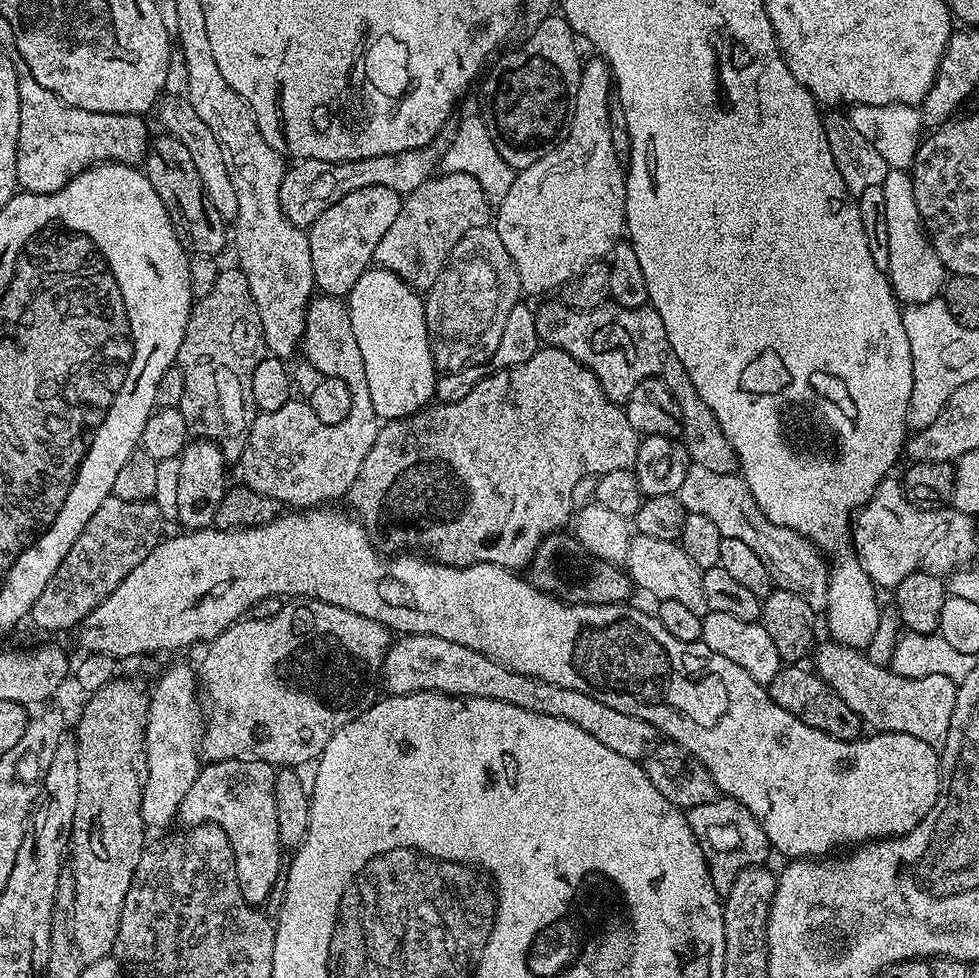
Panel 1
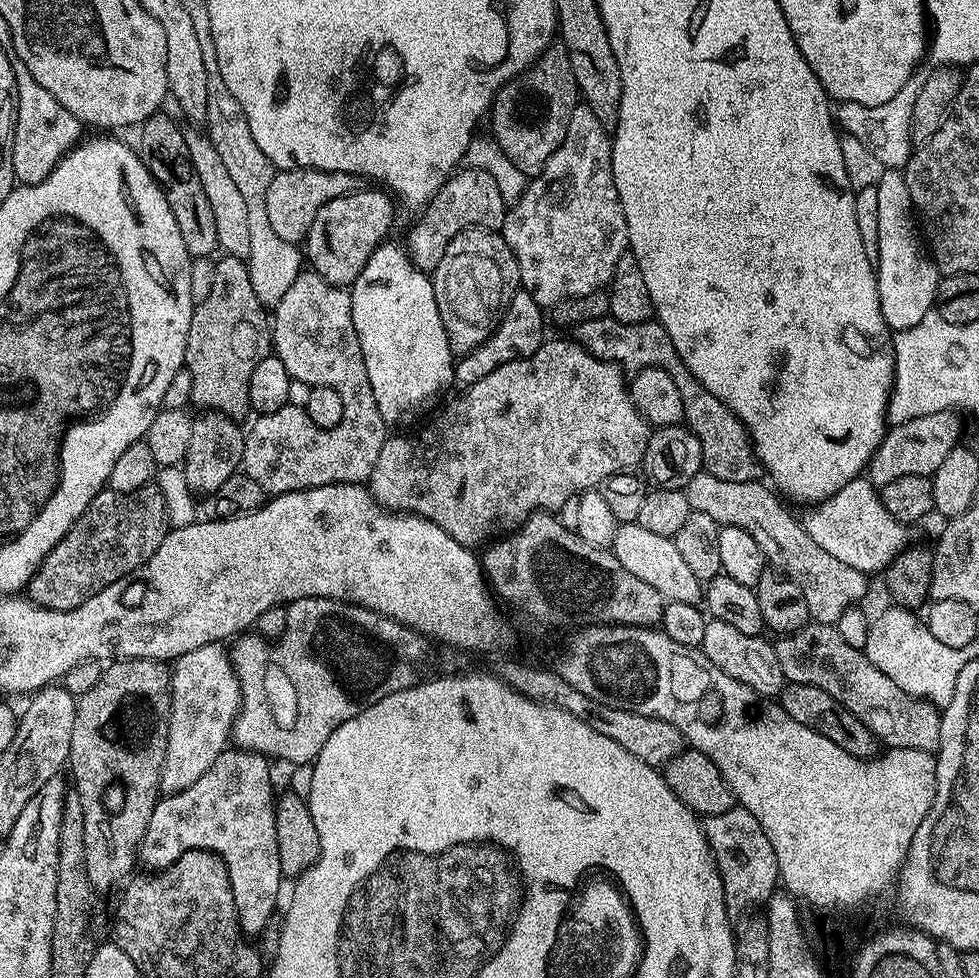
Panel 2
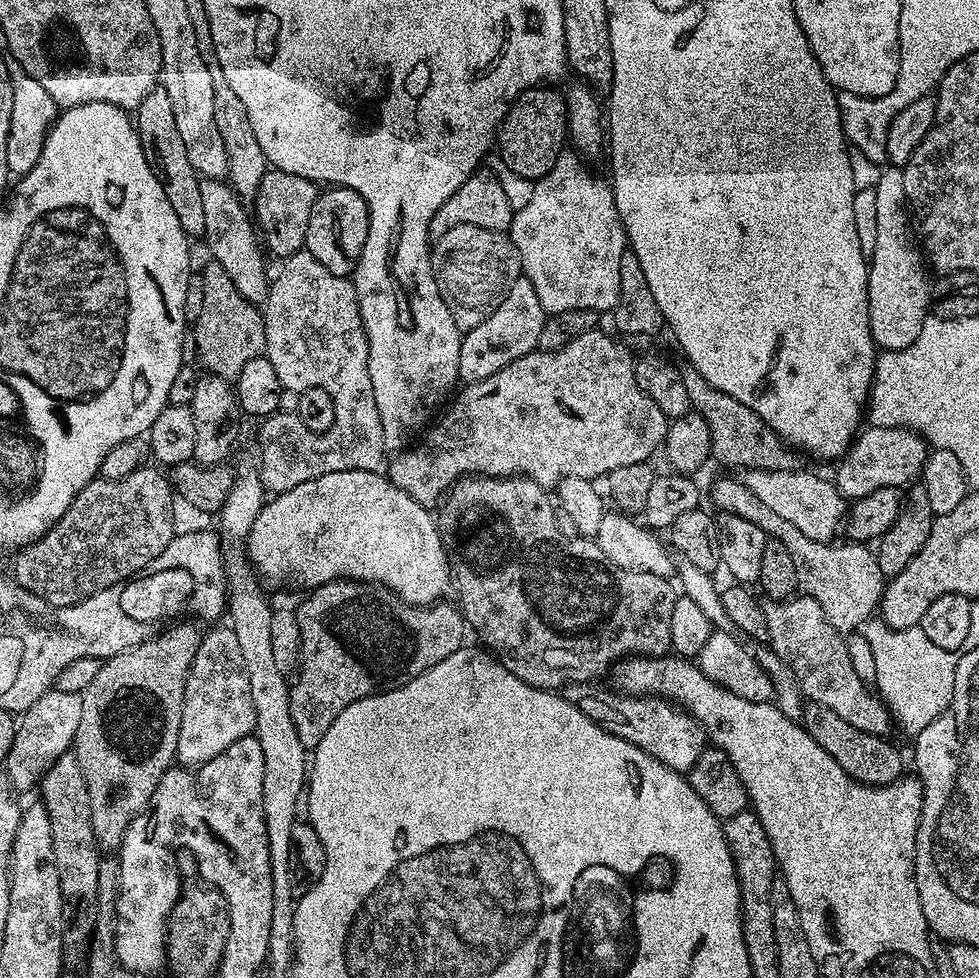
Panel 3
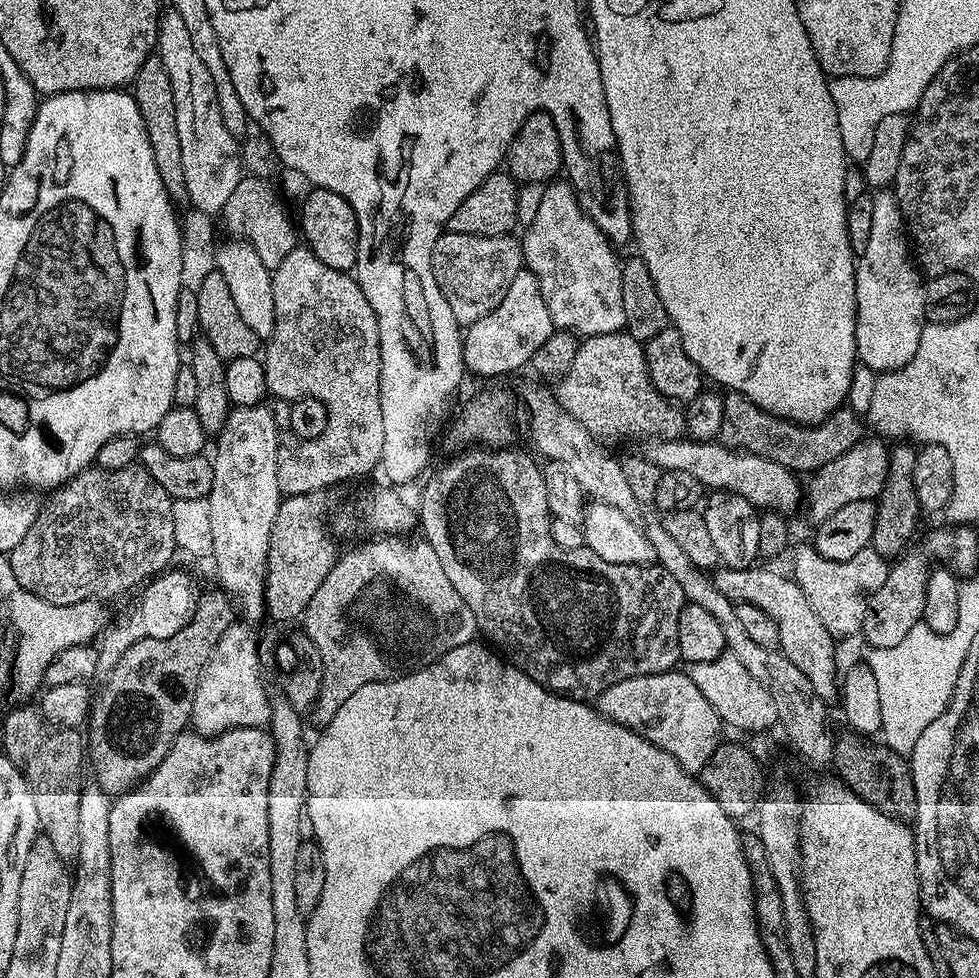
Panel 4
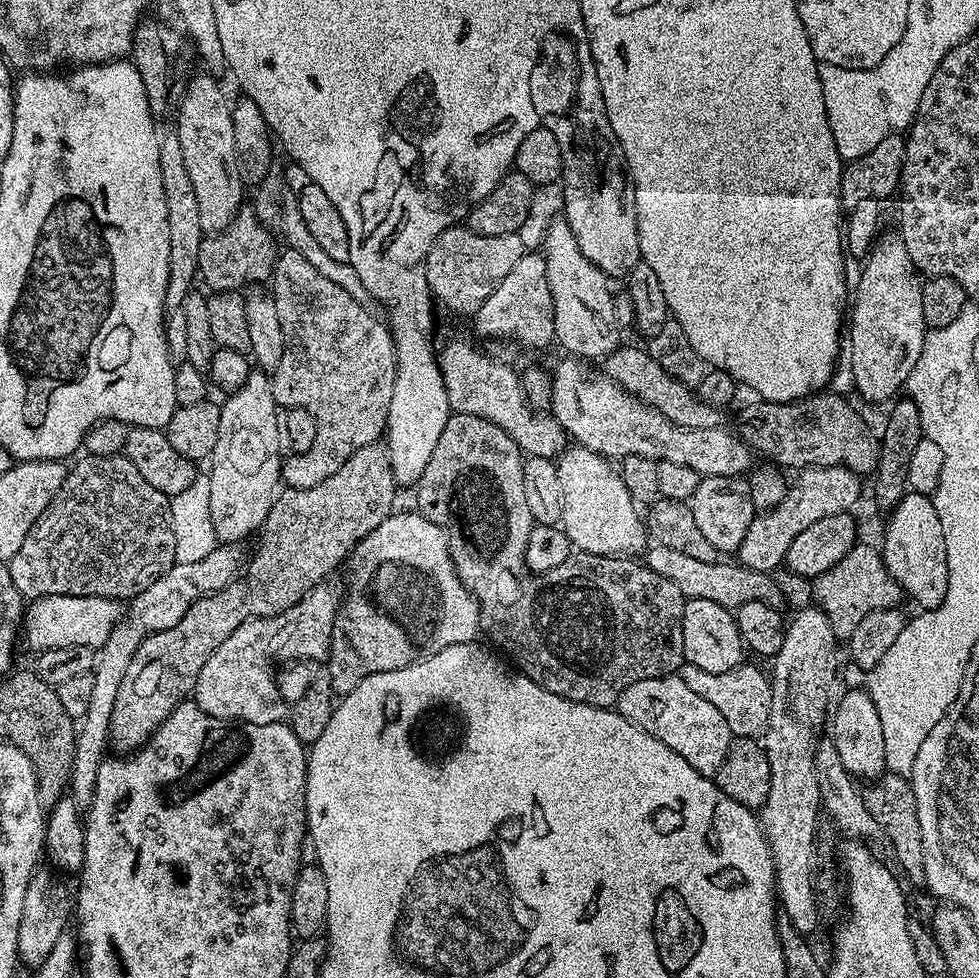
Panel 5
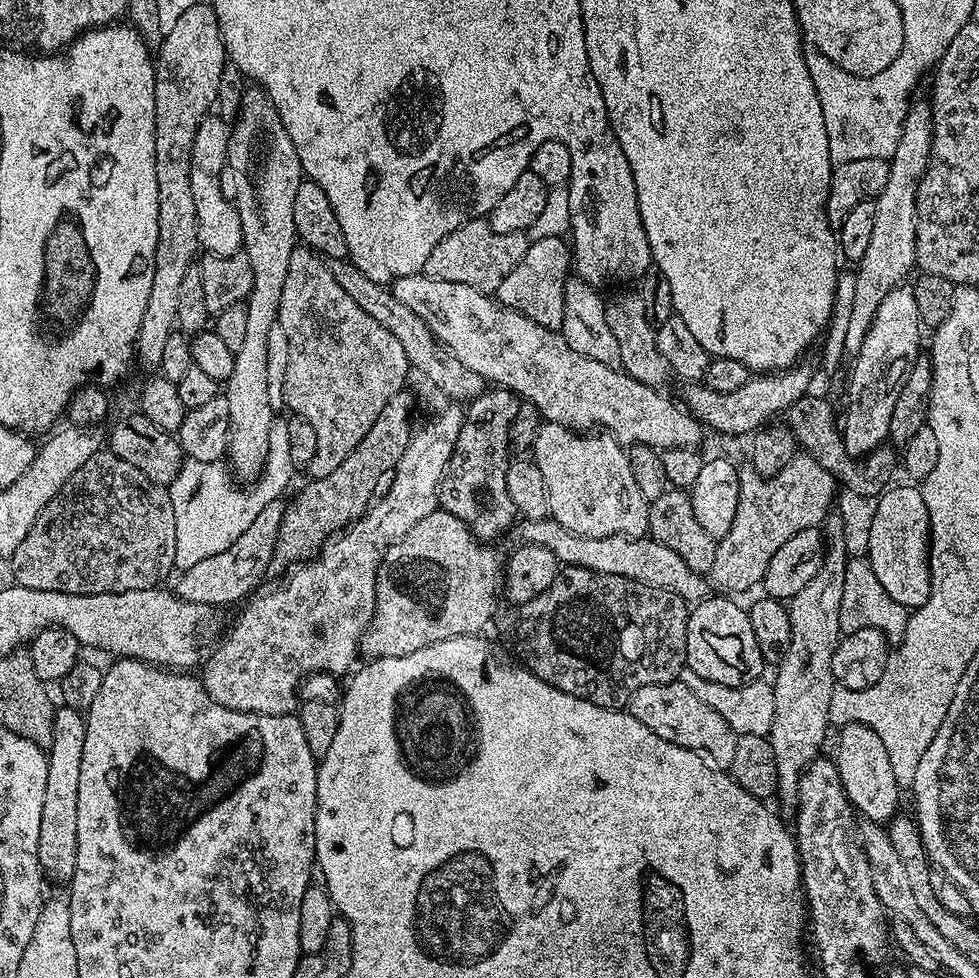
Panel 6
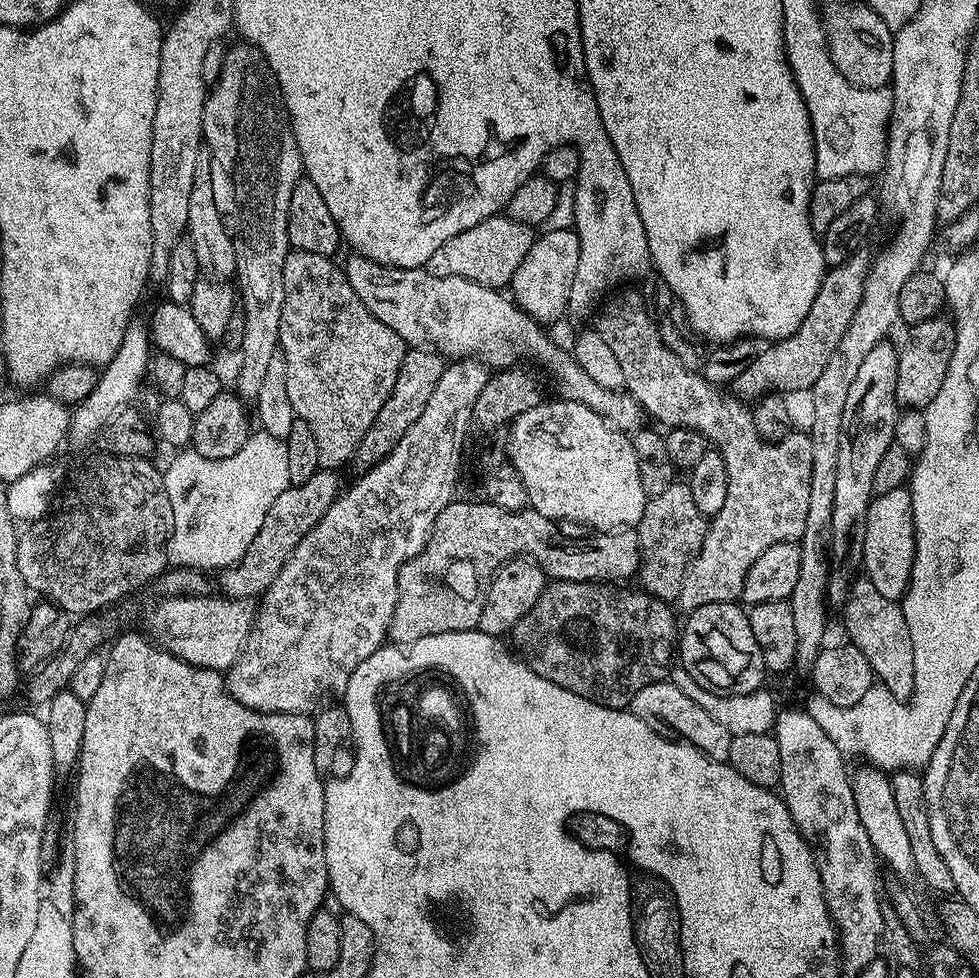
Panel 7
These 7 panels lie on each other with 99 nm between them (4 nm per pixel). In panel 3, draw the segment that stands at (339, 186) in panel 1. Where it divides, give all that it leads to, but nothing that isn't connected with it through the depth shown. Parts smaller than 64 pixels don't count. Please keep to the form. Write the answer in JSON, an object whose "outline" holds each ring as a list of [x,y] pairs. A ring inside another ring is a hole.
{"outline":[[[275,170],[264,173],[262,186],[258,188],[254,201],[254,220],[271,255],[273,252],[274,255],[280,256],[279,258],[287,258],[304,248],[306,226],[310,226],[310,210],[317,195],[318,185],[312,180]]]}

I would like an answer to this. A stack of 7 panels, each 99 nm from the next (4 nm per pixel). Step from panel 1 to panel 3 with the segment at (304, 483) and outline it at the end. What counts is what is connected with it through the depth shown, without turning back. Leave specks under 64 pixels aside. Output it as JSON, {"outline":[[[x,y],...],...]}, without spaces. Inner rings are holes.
{"outline":[[[307,250],[295,252],[281,264],[284,265],[281,266],[280,273],[271,277],[268,296],[262,308],[266,330],[265,356],[277,372],[283,391],[301,392],[312,388],[326,390],[334,398],[335,418],[334,426],[330,426],[332,436],[324,435],[324,440],[308,440],[308,448],[304,448],[304,456],[300,456],[300,460],[292,460],[292,464],[276,464],[276,460],[258,464],[260,480],[272,494],[294,490],[294,486],[301,482],[310,482],[310,478],[318,478],[334,470],[374,472],[386,460],[382,422],[378,406],[374,402],[374,388],[369,372],[369,340],[366,338],[357,302],[355,283],[347,276],[330,274],[330,270],[326,270],[326,266],[322,266],[322,262],[315,260]]]}

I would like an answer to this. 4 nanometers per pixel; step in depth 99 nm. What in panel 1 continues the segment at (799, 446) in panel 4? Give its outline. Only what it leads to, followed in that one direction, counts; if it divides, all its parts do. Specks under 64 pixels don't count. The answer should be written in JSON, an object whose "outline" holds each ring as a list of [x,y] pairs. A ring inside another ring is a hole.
{"outline":[[[550,302],[537,309],[536,325],[540,340],[549,348],[566,350],[566,354],[582,362],[582,366],[586,366],[598,378],[602,390],[613,402],[628,400],[630,394],[634,394],[634,386],[638,386],[638,382],[651,376],[657,376],[662,382],[666,382],[670,394],[674,394],[674,402],[682,406],[682,430],[684,431],[682,442],[688,451],[689,461],[698,466],[706,466],[706,470],[714,470],[718,474],[733,474],[737,471],[736,455],[726,434],[722,432],[718,418],[714,418],[714,410],[710,410],[710,406],[706,406],[706,402],[698,398],[698,390],[694,390],[694,382],[690,382],[682,362],[678,362],[678,354],[674,354],[666,338],[666,326],[662,326],[662,318],[658,318],[658,314],[650,306],[627,308],[621,304],[607,302],[581,310],[579,307],[568,307],[563,302],[556,302],[556,304]]]}

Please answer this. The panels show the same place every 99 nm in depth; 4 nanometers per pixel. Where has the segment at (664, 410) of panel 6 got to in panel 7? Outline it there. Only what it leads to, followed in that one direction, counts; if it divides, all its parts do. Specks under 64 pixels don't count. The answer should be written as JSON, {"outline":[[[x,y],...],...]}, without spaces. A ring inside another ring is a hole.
{"outline":[[[352,254],[349,257],[348,261],[343,261],[342,267],[350,286],[354,286],[354,294],[358,294],[358,298],[366,306],[366,310],[370,310],[370,314],[374,314],[374,318],[378,318],[378,322],[390,326],[390,330],[394,330],[394,334],[398,334],[398,338],[402,338],[405,345],[430,348],[445,358],[476,357],[492,370],[511,368],[521,362],[531,362],[533,365],[541,364],[552,375],[552,380],[556,383],[555,395],[559,399],[578,402],[582,406],[590,406],[590,410],[603,416],[613,428],[636,430],[641,427],[642,409],[635,398],[629,396],[624,390],[611,392],[606,390],[606,386],[598,386],[598,382],[594,382],[594,378],[590,378],[590,374],[586,374],[586,370],[582,370],[582,366],[578,366],[571,351],[567,347],[559,348],[544,333],[547,331],[536,321],[531,320],[522,311],[519,304],[513,302],[507,295],[503,296],[505,294],[503,291],[487,288],[478,282],[470,282],[466,278],[436,276],[428,271],[427,267],[391,268],[359,254]]]}

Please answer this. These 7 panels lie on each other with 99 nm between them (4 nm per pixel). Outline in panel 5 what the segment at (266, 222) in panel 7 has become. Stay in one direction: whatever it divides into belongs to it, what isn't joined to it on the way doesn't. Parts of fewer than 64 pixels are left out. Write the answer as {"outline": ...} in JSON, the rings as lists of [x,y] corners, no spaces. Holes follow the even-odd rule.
{"outline":[[[253,370],[251,374],[246,378],[246,382],[241,388],[231,393],[227,397],[228,401],[223,401],[220,404],[220,417],[218,418],[218,442],[214,442],[214,450],[210,457],[209,466],[206,469],[206,475],[210,482],[210,518],[212,519],[212,525],[216,531],[217,541],[223,542],[225,545],[239,545],[240,540],[244,540],[248,535],[259,533],[264,527],[266,518],[270,514],[270,506],[274,506],[278,493],[282,488],[282,455],[280,456],[280,444],[282,448],[282,437],[278,434],[278,418],[281,413],[276,409],[276,400],[278,400],[277,393],[272,391],[272,382],[269,373],[259,370]]]}

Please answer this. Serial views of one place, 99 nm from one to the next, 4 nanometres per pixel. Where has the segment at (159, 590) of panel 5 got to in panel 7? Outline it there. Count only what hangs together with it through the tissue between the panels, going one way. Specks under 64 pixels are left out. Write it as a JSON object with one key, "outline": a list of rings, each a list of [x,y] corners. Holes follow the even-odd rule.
{"outline":[[[321,470],[314,474],[314,478],[301,484],[293,484],[282,494],[278,494],[278,498],[274,498],[274,506],[266,510],[266,522],[262,522],[262,530],[258,530],[254,542],[250,542],[250,550],[246,550],[244,557],[235,566],[219,573],[219,591],[226,596],[247,600],[263,596],[270,582],[278,578],[278,570],[282,570],[290,554],[294,554],[294,546],[298,546],[298,542],[302,542],[302,538],[306,538],[306,534],[310,534],[314,526],[318,526],[322,514],[326,514],[326,510],[330,510],[330,506],[335,504],[342,491],[340,475],[336,470]]]}

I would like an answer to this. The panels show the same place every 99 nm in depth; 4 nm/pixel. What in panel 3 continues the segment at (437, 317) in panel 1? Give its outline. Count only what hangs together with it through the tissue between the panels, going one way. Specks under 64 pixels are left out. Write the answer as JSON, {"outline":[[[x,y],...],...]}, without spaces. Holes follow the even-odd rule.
{"outline":[[[454,226],[446,230],[431,245],[432,273],[438,282],[438,290],[442,294],[442,302],[446,302],[446,310],[450,310],[450,318],[458,325],[461,333],[470,331],[478,322],[486,322],[498,306],[502,306],[502,298],[510,294],[510,286],[522,275],[520,271],[520,255],[505,233],[494,230],[482,230],[482,226]]]}

